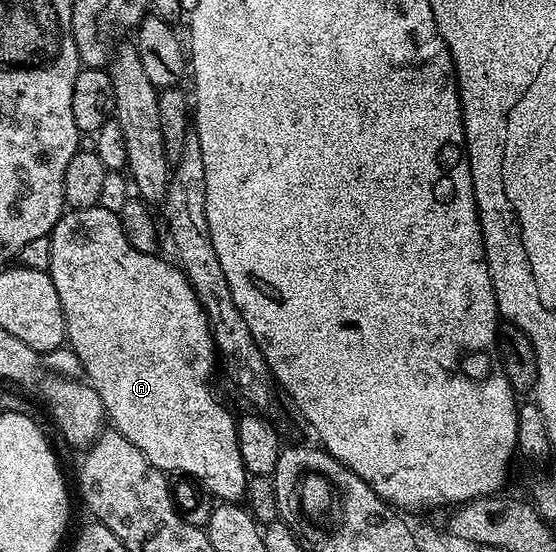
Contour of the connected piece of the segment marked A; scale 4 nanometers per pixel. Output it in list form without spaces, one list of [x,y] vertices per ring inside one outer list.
[[[96,206],[94,208],[77,208],[64,211],[59,221],[55,224],[55,229],[51,231],[51,281],[53,286],[57,286],[57,294],[61,298],[61,310],[65,318],[67,327],[66,343],[76,352],[77,358],[83,364],[83,372],[90,385],[95,388],[104,404],[106,419],[113,422],[114,431],[119,432],[153,462],[153,466],[160,468],[162,472],[168,474],[178,474],[183,478],[190,478],[203,485],[212,497],[223,502],[239,502],[246,497],[247,485],[249,483],[249,473],[245,462],[241,462],[241,450],[237,450],[237,430],[235,429],[237,420],[231,412],[215,397],[215,392],[211,389],[211,375],[217,372],[217,353],[215,350],[215,340],[211,337],[211,324],[207,321],[207,312],[203,309],[203,304],[197,298],[193,286],[187,280],[187,275],[182,268],[171,264],[167,260],[162,260],[159,254],[142,252],[137,250],[125,238],[123,228],[119,225],[118,211]]]

